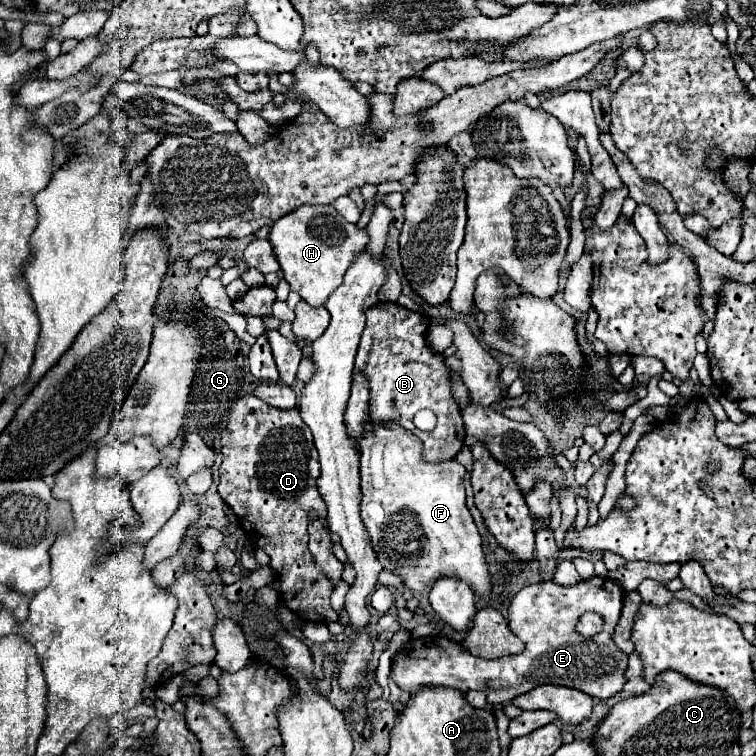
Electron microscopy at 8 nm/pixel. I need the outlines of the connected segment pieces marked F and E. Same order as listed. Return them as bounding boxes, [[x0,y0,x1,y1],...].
[[359,423,493,599],[389,577,627,705]]

